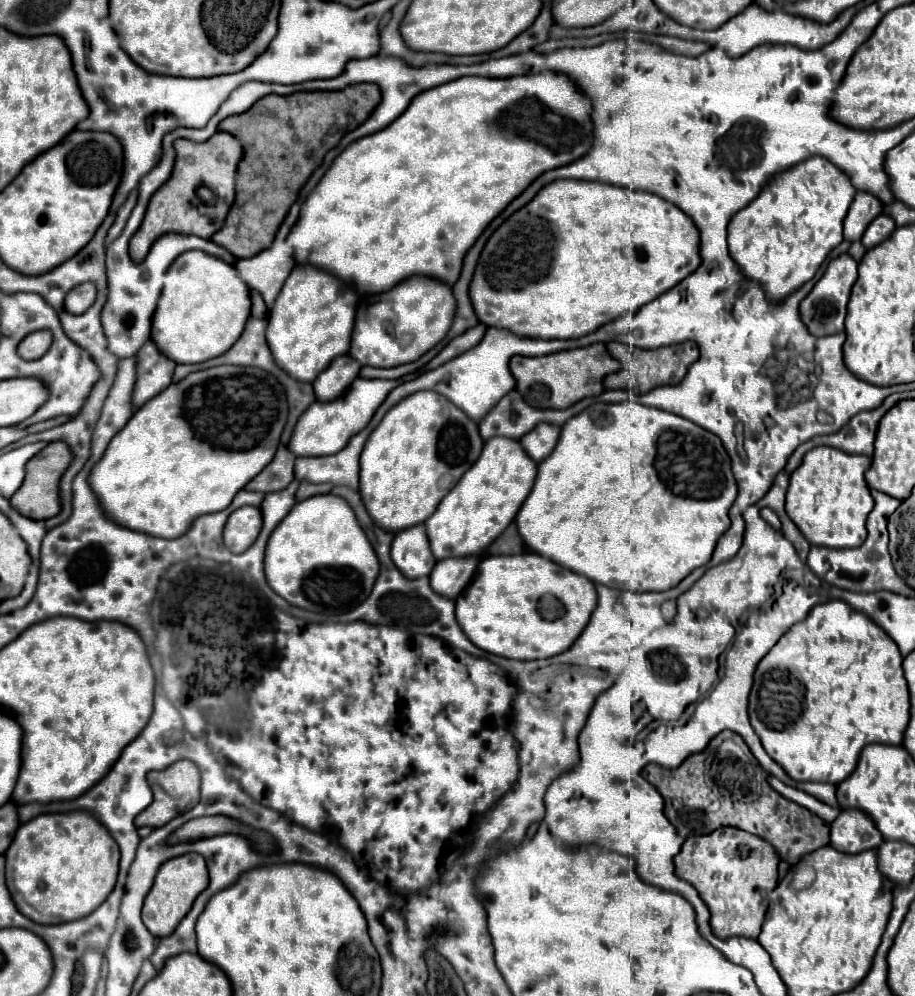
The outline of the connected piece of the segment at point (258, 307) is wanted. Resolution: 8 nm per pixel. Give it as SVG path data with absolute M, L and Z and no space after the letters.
M250 290L250 300L252 300L252 308L250 308L250 314L254 318L266 318L266 304L262 300L262 296L256 292L256 290Z

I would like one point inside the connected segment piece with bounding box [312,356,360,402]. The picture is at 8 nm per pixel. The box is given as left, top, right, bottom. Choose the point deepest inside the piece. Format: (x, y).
(342, 371)

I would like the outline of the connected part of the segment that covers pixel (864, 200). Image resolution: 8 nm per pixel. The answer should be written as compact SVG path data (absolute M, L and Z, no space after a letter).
M856 194L844 220L844 240L860 242L868 224L880 214L880 200L870 194Z

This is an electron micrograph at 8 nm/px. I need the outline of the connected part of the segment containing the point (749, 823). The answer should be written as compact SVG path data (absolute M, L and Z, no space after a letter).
M730 730L720 732L704 752L688 756L678 768L666 770L648 764L644 766L642 776L662 794L664 814L682 838L702 836L722 826L732 826L768 840L776 848L780 860L790 866L800 862L802 856L828 846L828 824L808 808L774 792L768 784L768 774L762 766L756 766L744 740Z

